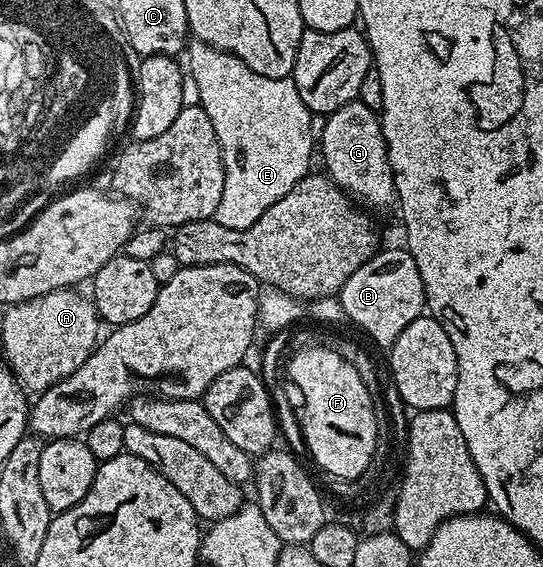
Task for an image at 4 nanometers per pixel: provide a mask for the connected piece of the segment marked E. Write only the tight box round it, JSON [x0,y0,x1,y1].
[187,40,314,230]

